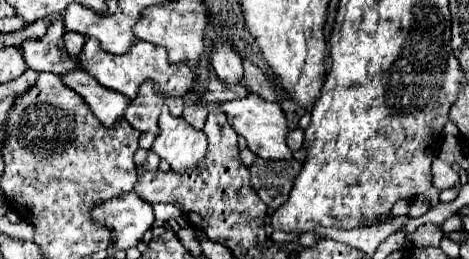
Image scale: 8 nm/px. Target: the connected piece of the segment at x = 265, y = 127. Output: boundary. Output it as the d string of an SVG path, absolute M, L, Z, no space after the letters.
M248 95L248 97L236 99L236 101L220 103L220 109L226 113L226 119L232 125L232 129L246 139L248 149L254 155L258 155L262 159L290 159L292 157L292 151L286 145L288 123L286 123L286 117L278 103L270 103L258 95Z

